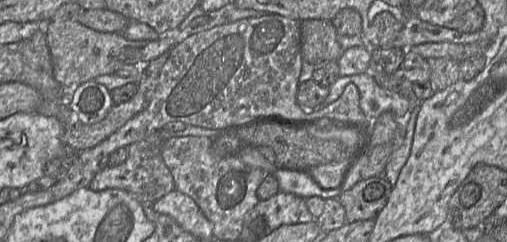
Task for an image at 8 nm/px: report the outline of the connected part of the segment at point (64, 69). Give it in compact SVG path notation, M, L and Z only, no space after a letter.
M50 20L44 24L44 32L54 78L66 90L97 76L114 74L123 65L149 62L178 44L174 37L166 35L160 35L156 40L128 40L121 33L95 31L76 20Z

